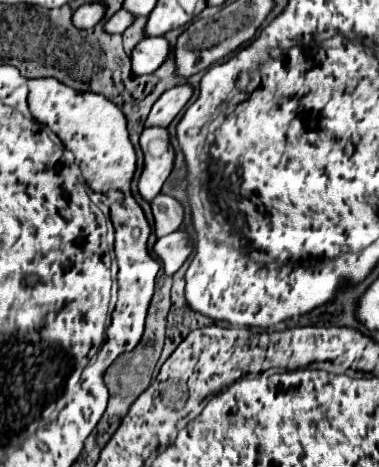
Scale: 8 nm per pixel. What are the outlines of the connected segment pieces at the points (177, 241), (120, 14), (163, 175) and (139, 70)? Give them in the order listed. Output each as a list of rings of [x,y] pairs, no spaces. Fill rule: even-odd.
[[[172,232],[164,238],[158,238],[154,244],[154,254],[162,260],[162,268],[166,276],[172,276],[184,264],[190,252],[192,248],[184,232]]]
[[[118,10],[110,20],[106,20],[104,32],[108,32],[108,34],[122,34],[132,24],[132,20],[134,20],[132,14],[128,14],[124,10]]]
[[[146,128],[140,134],[140,148],[144,154],[144,170],[138,178],[138,192],[150,202],[172,172],[174,150],[168,142],[166,128]]]
[[[144,38],[132,50],[132,74],[152,74],[170,54],[168,42],[164,38]]]

